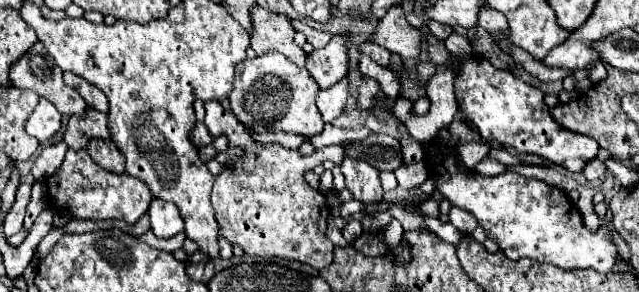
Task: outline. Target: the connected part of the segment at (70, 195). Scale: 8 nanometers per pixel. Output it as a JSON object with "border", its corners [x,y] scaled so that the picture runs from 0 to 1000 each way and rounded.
{"border":[[[106,517],[97,572],[75,613],[75,668],[91,716],[110,723],[116,743],[131,750],[194,750],[197,764],[213,764],[235,709],[241,682],[232,634],[203,606],[200,592],[182,599],[166,592],[147,545],[131,517]]]}

